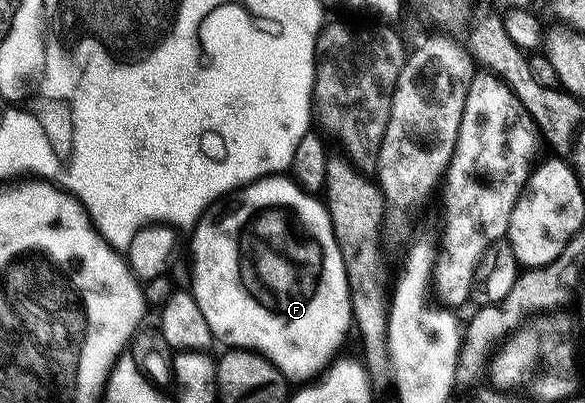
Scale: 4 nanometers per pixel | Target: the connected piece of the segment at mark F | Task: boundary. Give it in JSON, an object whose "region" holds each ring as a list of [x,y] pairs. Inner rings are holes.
{"region":[[[268,176],[259,178],[247,186],[226,195],[215,203],[193,227],[195,235],[191,238],[191,286],[189,292],[197,300],[205,321],[209,323],[212,339],[224,342],[224,347],[238,348],[262,354],[275,365],[288,380],[311,380],[327,369],[329,363],[340,353],[347,333],[353,330],[350,306],[349,284],[346,283],[345,264],[342,263],[341,249],[334,238],[333,224],[327,214],[327,207],[314,194],[299,187],[299,183],[287,176]]]}

